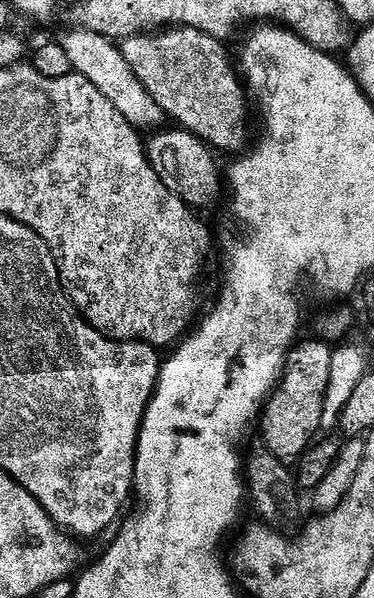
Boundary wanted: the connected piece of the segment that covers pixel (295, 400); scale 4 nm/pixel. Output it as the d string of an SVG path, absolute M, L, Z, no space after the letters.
M324 340L304 341L297 341L288 354L280 385L272 391L272 396L262 411L263 445L286 464L299 463L300 457L308 451L308 447L317 441L322 430L322 406L326 400L326 386L330 384L333 347Z

